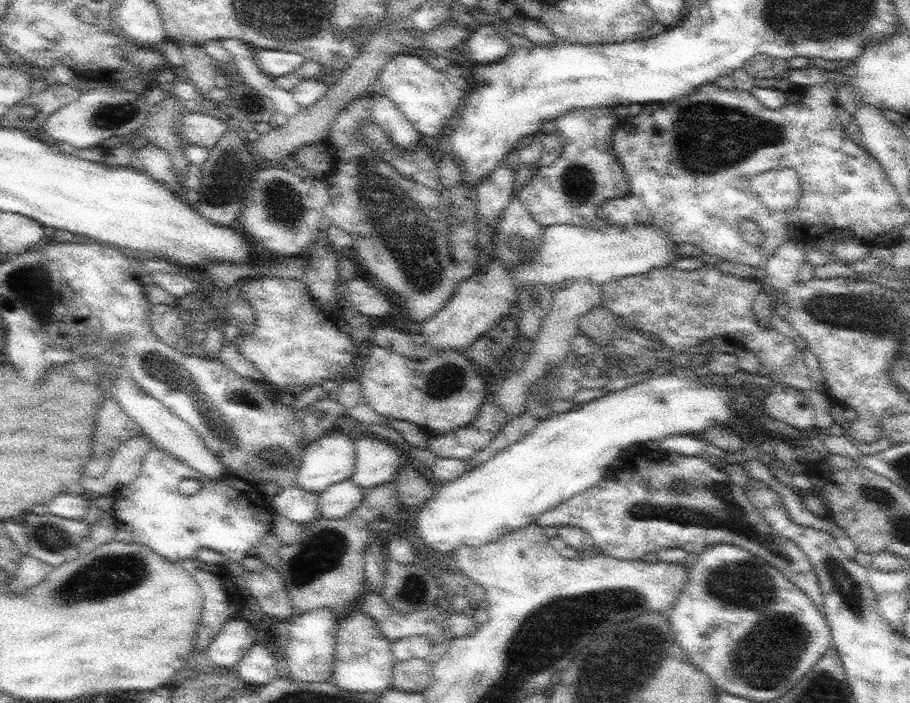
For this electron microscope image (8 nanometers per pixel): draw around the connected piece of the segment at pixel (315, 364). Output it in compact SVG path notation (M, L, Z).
M270 277L244 279L242 283L233 288L245 300L248 300L256 316L256 330L253 334L243 333L232 341L237 350L253 363L264 374L264 384L271 388L274 394L283 398L284 394L291 392L285 388L292 388L293 384L300 385L308 390L311 386L320 385L326 380L336 379L340 376L346 366L359 362L356 357L356 347L348 332L340 329L337 317L330 317L323 311L309 293L306 283L302 279L286 279Z

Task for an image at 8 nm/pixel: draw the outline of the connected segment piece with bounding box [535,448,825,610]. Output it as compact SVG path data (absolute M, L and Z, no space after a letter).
M633 448L624 458L623 465L605 476L590 489L583 490L566 502L551 508L535 522L538 526L577 526L590 534L593 544L608 557L619 560L642 560L648 552L680 548L702 555L715 545L740 546L750 555L761 557L800 588L822 610L824 594L818 576L809 559L793 540L772 530L763 514L747 497L744 488L734 484L724 471L699 455L688 456L673 450L644 450Z

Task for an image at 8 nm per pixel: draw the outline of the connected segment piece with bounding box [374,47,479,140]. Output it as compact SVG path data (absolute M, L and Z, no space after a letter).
M463 47L454 48L455 53L462 55L461 61L452 61L446 71L438 71L428 65L425 59L409 53L407 49L396 55L380 72L374 90L375 93L388 96L400 108L400 111L416 126L418 133L425 139L436 139L443 132L457 113L460 100L464 100L472 92L475 83L472 70L478 62L474 62Z

